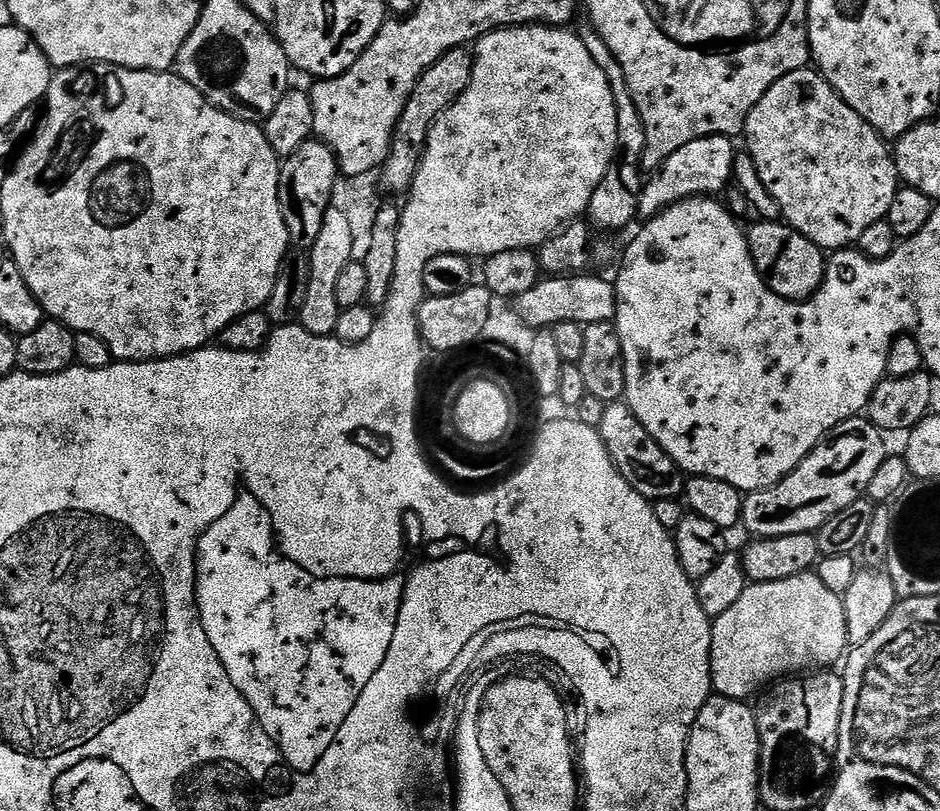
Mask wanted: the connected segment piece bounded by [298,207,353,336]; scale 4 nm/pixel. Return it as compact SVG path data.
M330 207L326 210L326 218L322 222L322 230L318 239L307 253L310 266L310 282L306 286L306 302L302 302L302 310L298 313L298 323L315 336L333 335L338 326L341 309L338 306L338 277L342 274L342 266L351 262L353 249L353 231L341 211Z

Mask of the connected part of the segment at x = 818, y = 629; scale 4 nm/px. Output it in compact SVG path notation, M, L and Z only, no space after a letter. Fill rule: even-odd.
M812 572L782 578L778 582L749 583L742 598L738 598L726 614L712 620L712 687L715 695L747 701L748 696L789 674L827 669L845 655L848 647L843 599L834 594L834 590L826 590Z

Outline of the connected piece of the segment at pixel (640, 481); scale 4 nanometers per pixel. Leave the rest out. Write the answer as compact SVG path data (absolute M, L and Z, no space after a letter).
M628 403L606 404L606 414L602 414L598 431L618 474L622 474L622 478L626 478L626 482L630 482L630 486L638 490L638 494L642 494L642 498L654 501L683 497L685 473L672 461L670 454L666 454L666 450L662 450L662 446L658 446L654 438L650 438L650 430L646 430L646 426L638 422Z

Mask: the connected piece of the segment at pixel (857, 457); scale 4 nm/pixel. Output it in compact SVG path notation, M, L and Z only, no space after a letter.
M847 420L824 435L818 446L789 476L761 492L744 496L740 524L752 538L778 538L786 534L813 534L834 514L846 510L865 495L874 474L886 457L885 433L874 427L871 420Z

